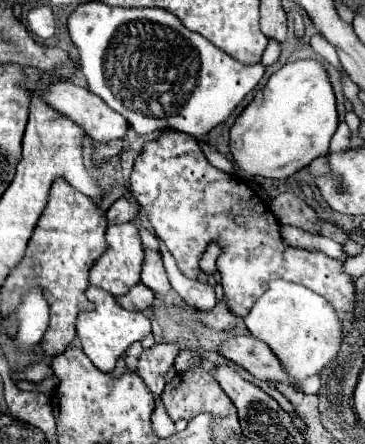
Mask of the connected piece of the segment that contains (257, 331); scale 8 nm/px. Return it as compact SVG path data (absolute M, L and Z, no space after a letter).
M286 280L268 282L266 292L244 318L244 324L252 336L272 348L282 366L294 378L318 374L338 354L342 342L342 324L334 306L306 286Z

